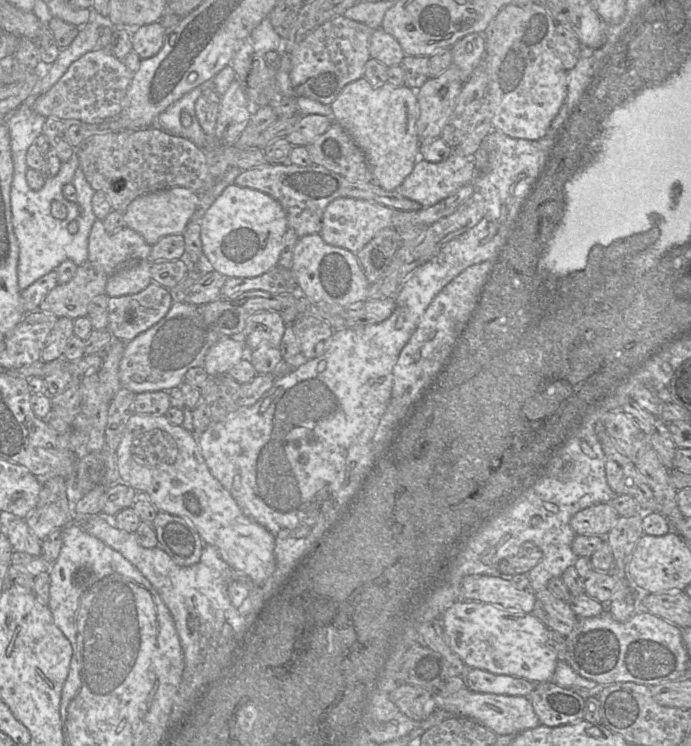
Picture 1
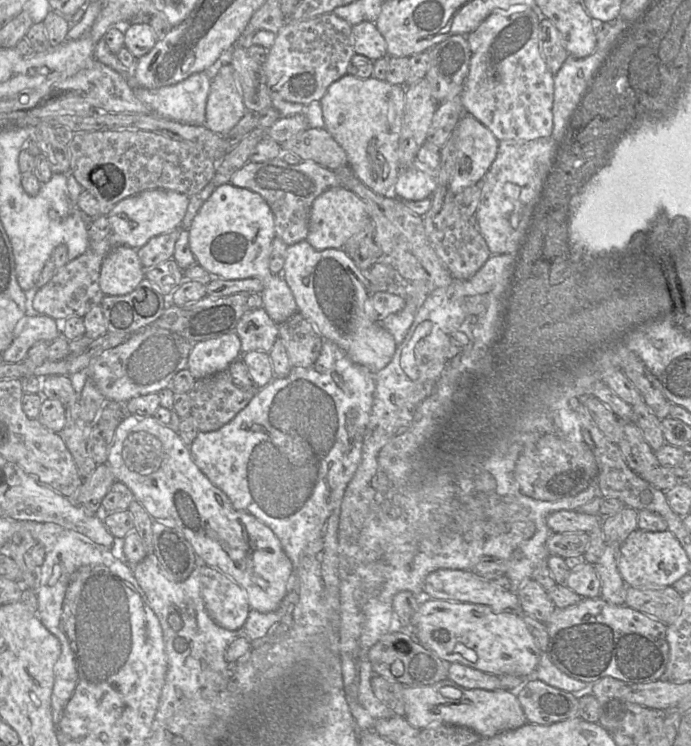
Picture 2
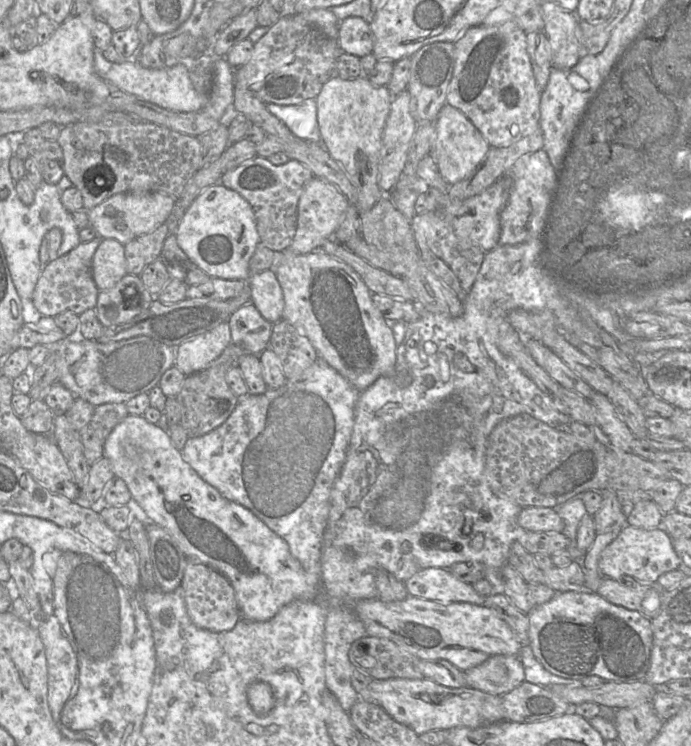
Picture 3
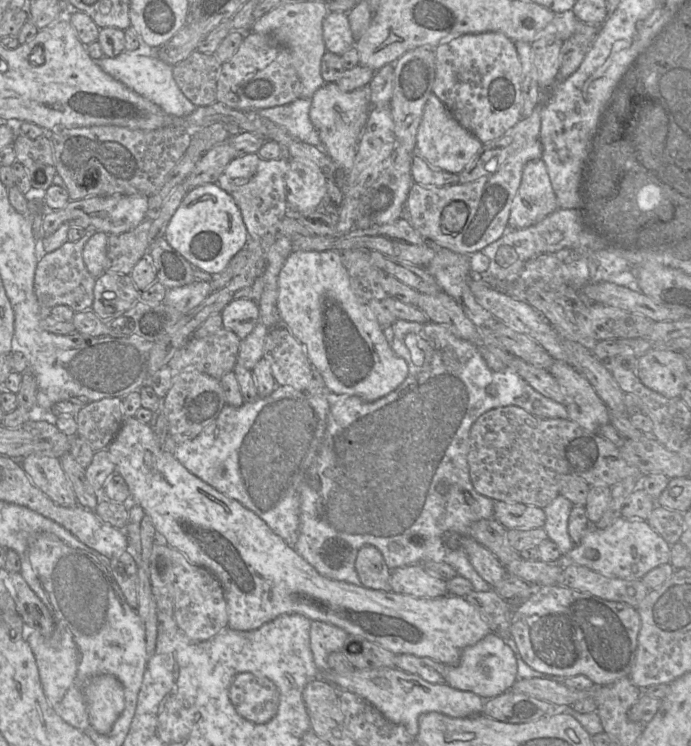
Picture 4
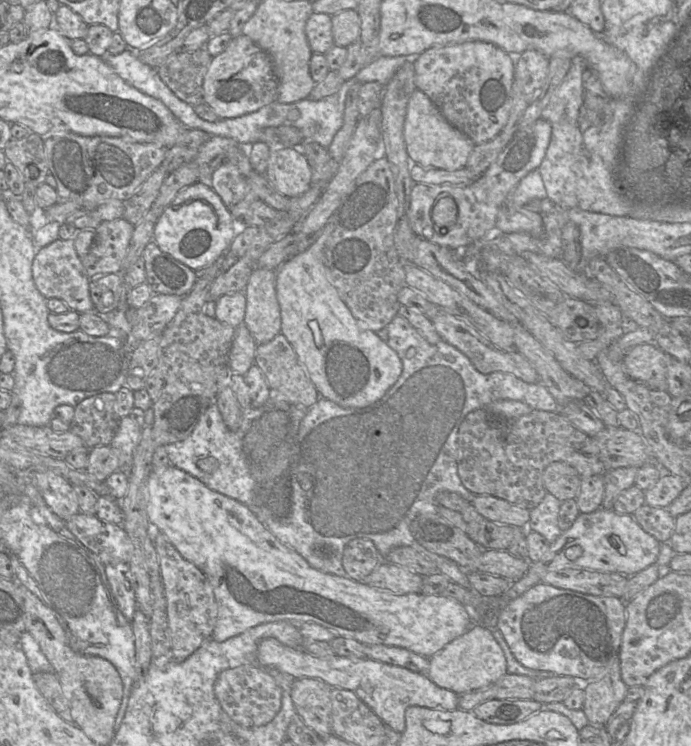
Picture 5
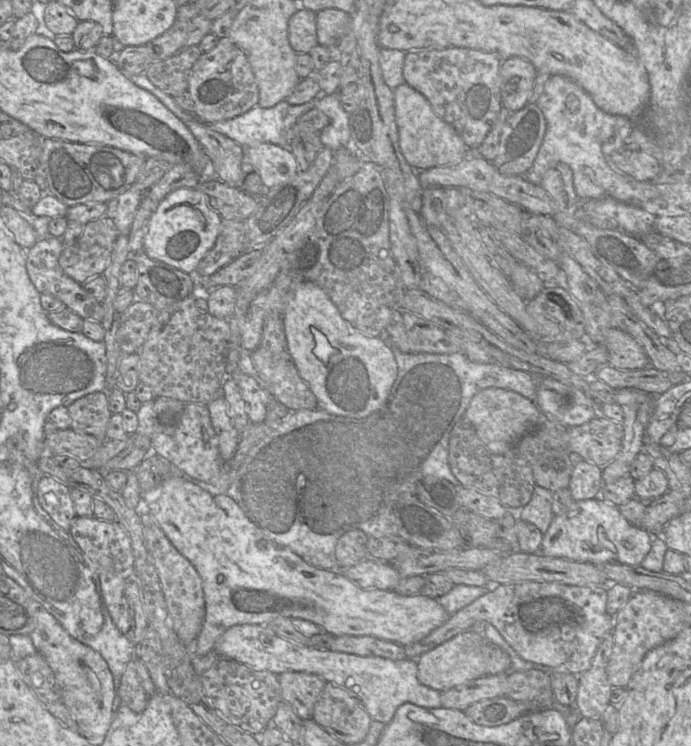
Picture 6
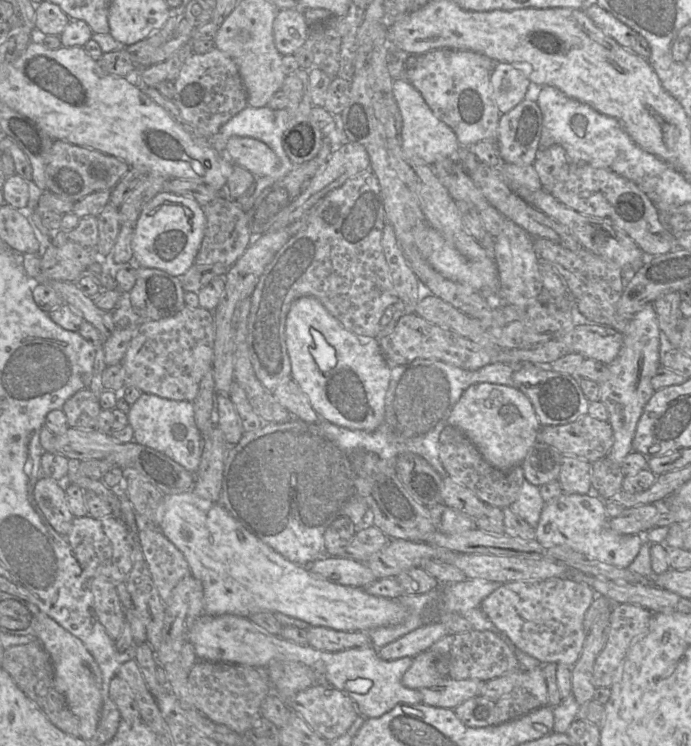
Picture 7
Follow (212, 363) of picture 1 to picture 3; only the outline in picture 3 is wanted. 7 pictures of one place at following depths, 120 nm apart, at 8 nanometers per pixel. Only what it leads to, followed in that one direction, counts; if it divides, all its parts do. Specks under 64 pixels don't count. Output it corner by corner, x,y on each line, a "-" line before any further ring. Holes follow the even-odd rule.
228,322
177,346
175,366
185,375
206,368
232,343

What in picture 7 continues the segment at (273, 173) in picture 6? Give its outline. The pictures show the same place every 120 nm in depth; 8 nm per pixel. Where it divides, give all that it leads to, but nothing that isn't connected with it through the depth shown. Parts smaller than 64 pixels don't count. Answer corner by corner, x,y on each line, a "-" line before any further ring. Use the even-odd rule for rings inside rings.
230,137
225,144
225,155
234,165
247,169
255,177
269,175
279,162
270,147
251,137

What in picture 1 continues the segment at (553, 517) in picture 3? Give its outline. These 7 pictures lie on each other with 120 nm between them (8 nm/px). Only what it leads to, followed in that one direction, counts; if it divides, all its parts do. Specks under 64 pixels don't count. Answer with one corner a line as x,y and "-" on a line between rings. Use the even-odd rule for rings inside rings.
601,503
574,514
570,525
576,535
606,536
619,517
610,503

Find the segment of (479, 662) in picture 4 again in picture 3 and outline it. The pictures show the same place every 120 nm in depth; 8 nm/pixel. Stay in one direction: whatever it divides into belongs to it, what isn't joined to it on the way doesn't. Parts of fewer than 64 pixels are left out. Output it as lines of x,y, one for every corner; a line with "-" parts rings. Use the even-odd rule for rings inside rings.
495,655
466,670
467,687
502,696
525,681
524,666
518,656

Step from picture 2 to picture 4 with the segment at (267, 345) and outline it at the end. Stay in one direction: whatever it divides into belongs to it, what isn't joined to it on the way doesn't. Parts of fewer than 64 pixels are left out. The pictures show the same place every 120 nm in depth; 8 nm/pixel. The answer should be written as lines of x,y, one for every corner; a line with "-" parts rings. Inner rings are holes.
250,298
236,299
224,307
221,316
223,327
234,332
242,340
259,322
258,304

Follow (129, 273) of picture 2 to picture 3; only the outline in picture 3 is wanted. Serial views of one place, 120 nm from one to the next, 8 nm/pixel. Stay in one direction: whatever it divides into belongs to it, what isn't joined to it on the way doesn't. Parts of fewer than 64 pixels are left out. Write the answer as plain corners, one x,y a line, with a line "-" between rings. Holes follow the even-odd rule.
103,238
92,259
92,275
99,289
115,286
127,273
124,245
112,238

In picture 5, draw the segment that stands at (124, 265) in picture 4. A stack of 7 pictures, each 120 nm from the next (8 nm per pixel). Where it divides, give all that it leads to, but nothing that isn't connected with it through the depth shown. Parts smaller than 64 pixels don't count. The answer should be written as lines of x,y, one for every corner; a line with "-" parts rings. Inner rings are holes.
123,218
101,221
88,253
80,258
90,279
119,273
126,257
134,225

